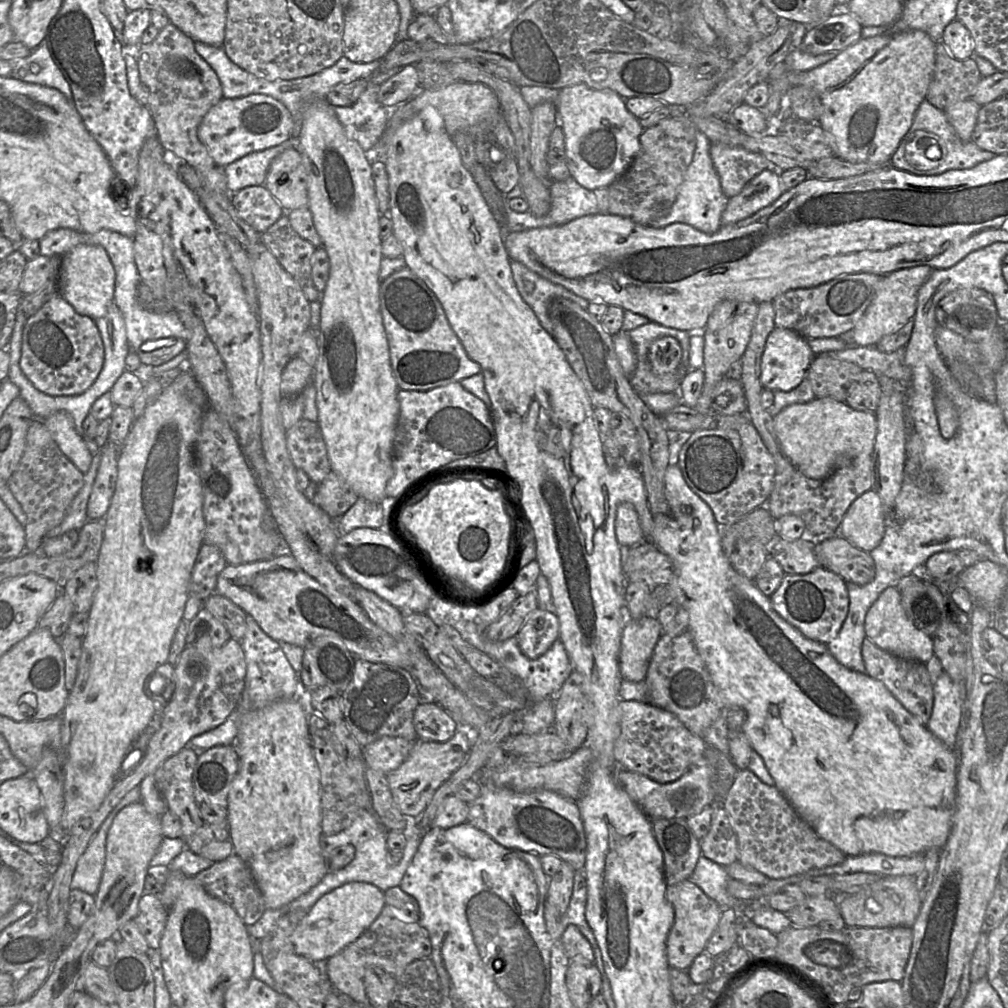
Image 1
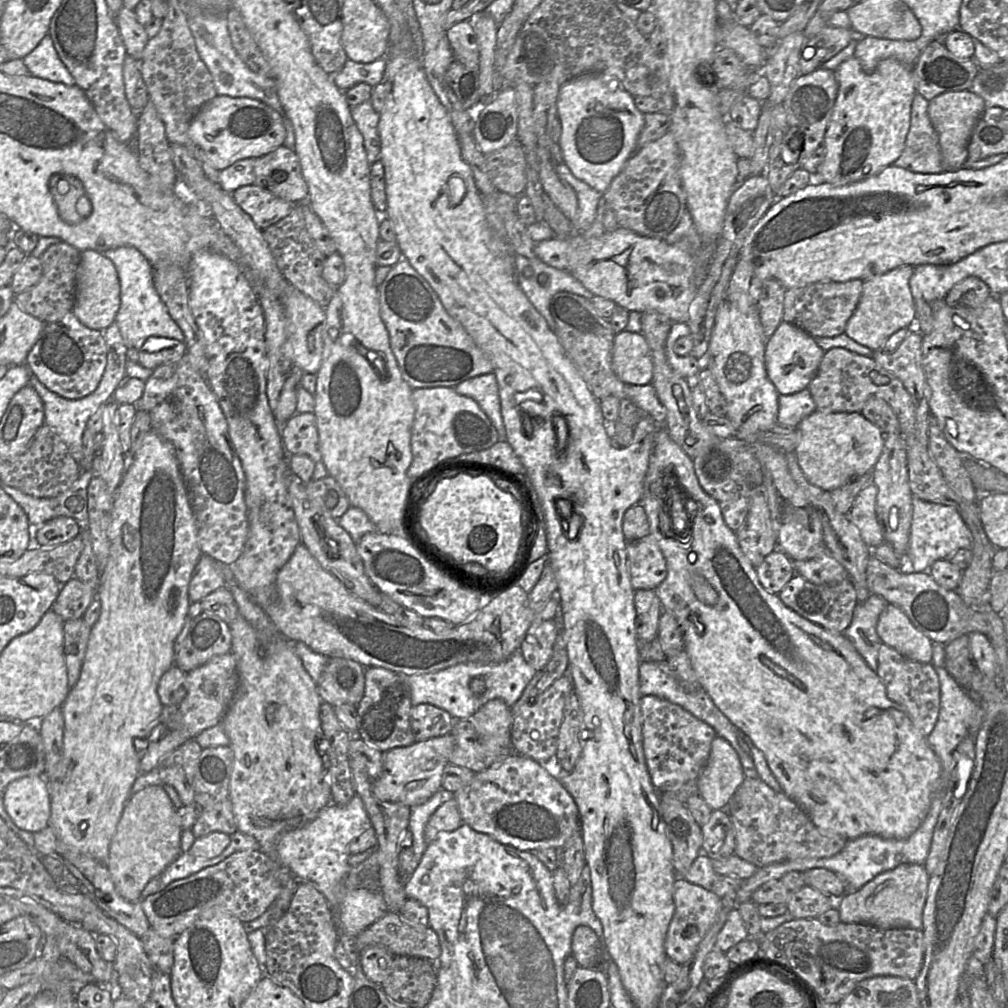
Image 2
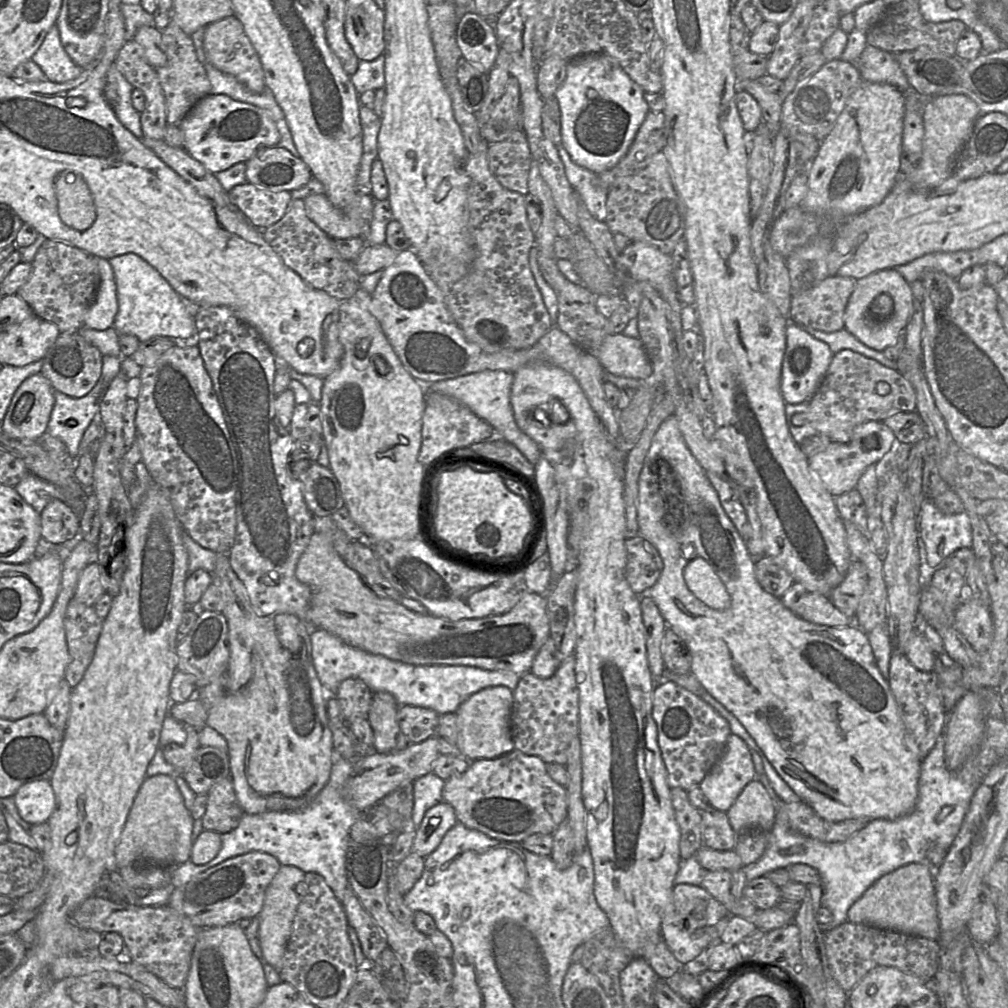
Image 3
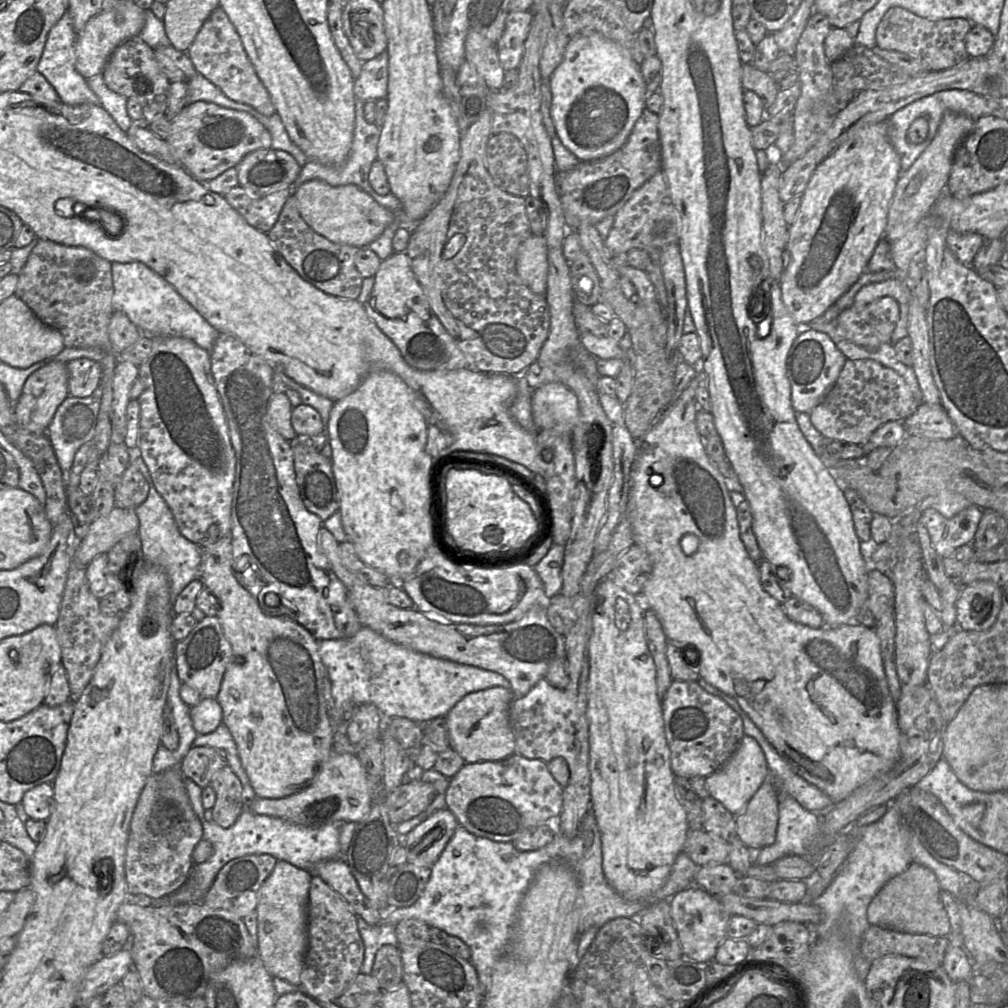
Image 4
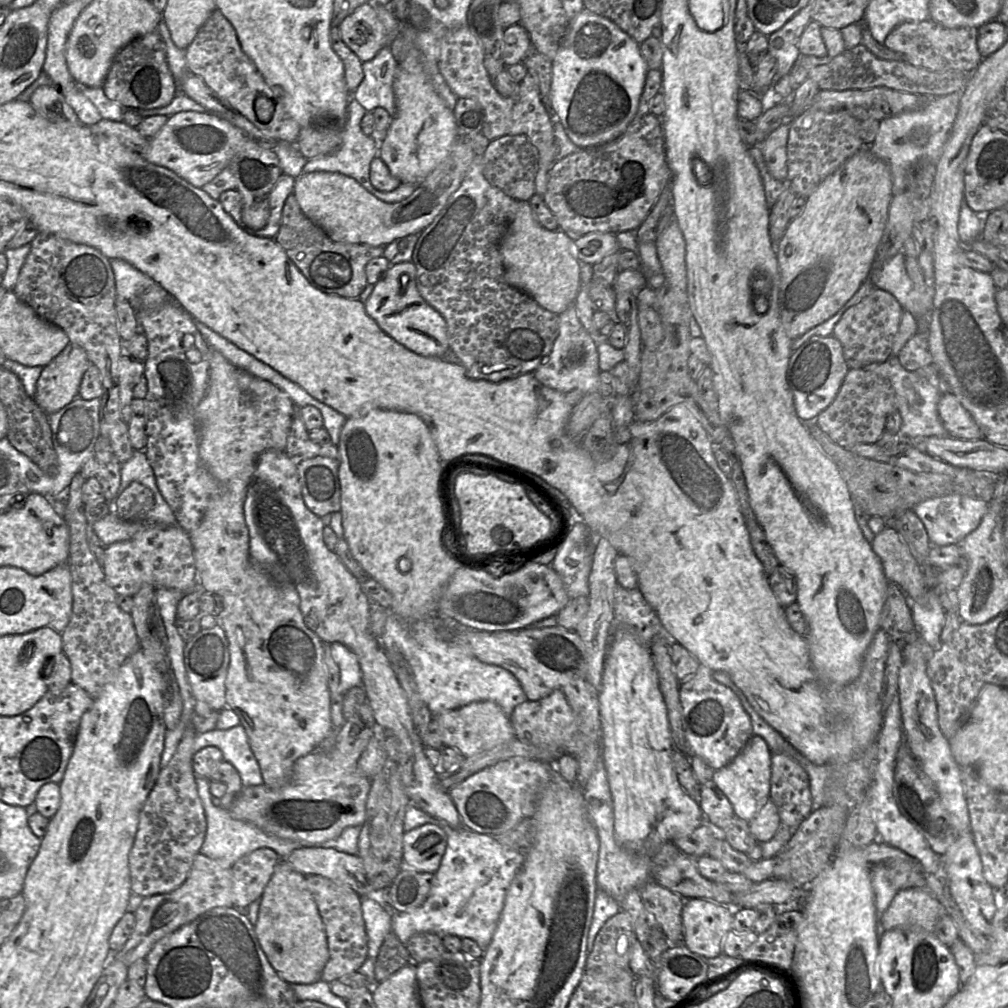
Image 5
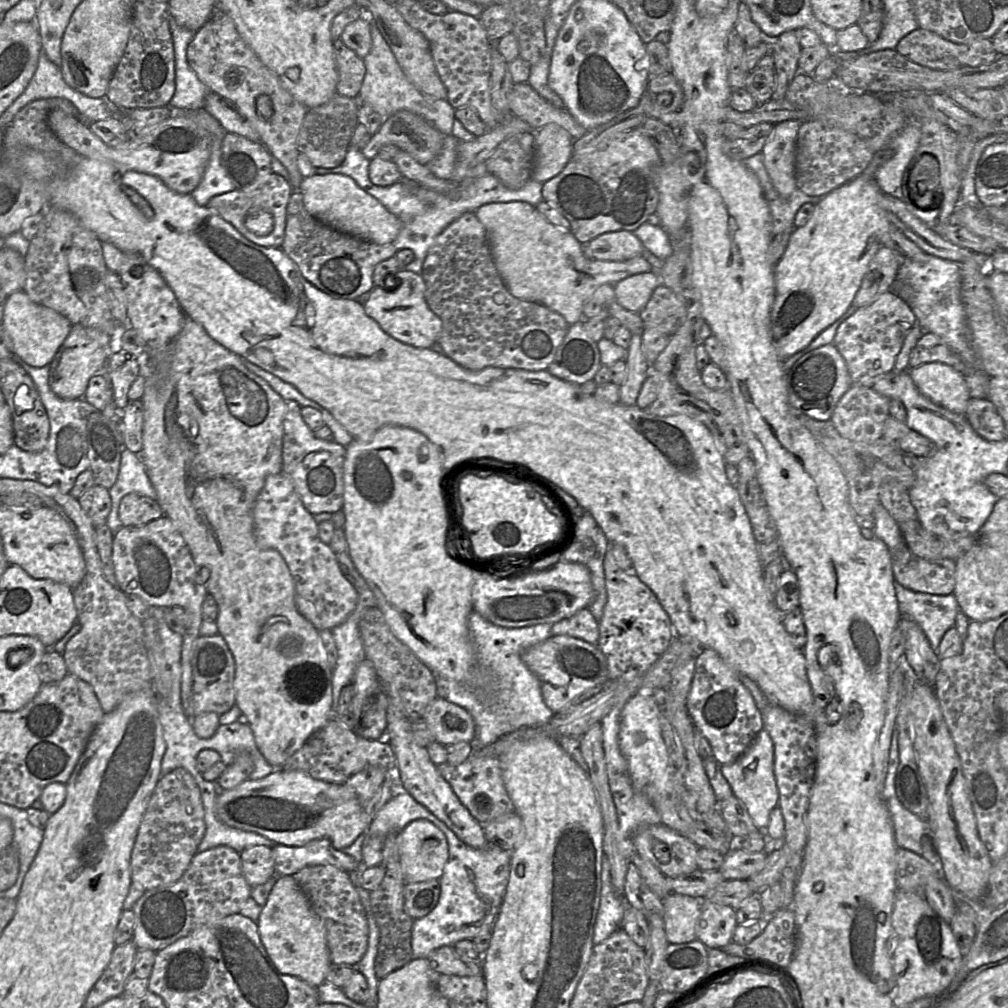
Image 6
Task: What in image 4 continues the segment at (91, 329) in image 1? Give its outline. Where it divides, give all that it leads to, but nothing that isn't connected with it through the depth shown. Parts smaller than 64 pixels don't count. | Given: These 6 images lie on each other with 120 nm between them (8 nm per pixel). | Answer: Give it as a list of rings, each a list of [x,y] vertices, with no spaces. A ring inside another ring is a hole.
[[[77,358],[67,362],[69,396],[85,398],[101,384],[102,366],[88,358]]]

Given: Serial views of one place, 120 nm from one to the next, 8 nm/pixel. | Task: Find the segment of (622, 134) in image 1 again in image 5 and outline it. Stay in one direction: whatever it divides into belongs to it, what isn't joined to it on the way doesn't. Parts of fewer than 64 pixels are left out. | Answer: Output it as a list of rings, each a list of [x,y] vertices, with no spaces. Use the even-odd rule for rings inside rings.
[[[584,8],[570,20],[553,60],[550,97],[552,109],[571,141],[579,148],[591,148],[620,137],[635,120],[648,70],[639,44],[610,19]]]

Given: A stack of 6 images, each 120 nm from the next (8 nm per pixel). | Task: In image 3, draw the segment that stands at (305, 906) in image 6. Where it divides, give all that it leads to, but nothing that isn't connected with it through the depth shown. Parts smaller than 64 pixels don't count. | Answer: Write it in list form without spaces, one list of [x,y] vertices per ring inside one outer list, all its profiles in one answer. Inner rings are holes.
[[[281,865],[265,892],[264,904],[258,915],[259,943],[265,963],[276,971],[286,951],[286,946],[292,931],[292,924],[299,904],[296,886],[303,881],[305,872],[297,867]]]

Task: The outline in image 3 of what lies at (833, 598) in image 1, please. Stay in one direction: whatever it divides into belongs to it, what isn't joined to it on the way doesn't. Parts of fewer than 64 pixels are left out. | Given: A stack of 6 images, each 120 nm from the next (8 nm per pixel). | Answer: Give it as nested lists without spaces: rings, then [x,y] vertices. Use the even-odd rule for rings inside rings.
[[[796,582],[780,600],[794,614],[814,624],[831,627],[845,627],[853,624],[853,618],[843,614],[828,596],[808,591]]]

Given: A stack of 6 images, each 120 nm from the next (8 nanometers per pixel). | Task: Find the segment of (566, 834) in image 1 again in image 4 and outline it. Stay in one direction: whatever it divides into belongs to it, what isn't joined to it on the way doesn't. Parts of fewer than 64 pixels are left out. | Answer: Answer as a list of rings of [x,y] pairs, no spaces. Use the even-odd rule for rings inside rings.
[[[515,753],[500,761],[465,763],[451,778],[445,791],[446,807],[454,814],[459,825],[470,833],[497,842],[513,842],[523,831],[544,823],[554,822],[561,814],[564,788],[549,771],[548,764],[541,759],[529,759]]]

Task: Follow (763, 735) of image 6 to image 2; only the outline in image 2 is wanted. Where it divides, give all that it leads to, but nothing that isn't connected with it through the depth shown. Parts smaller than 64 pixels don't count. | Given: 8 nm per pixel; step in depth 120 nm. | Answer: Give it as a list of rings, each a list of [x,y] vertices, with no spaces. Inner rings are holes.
[[[716,736],[709,758],[697,779],[698,794],[712,810],[723,810],[744,779],[738,753],[727,740]]]

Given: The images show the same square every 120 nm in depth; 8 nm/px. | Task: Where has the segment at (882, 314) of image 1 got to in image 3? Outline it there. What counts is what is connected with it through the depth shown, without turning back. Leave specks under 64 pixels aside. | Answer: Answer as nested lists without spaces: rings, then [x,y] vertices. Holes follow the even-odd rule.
[[[895,268],[885,269],[856,280],[844,312],[844,328],[866,346],[882,352],[887,347],[894,345],[900,336],[903,336],[913,312],[914,297],[910,284]],[[881,294],[891,296],[894,309],[889,317],[877,319],[871,315],[870,306],[873,300]]]

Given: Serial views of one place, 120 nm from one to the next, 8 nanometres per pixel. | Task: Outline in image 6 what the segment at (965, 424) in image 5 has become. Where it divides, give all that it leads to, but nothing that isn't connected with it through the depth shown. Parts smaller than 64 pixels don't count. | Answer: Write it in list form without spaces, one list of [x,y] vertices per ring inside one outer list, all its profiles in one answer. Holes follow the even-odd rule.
[[[971,397],[964,414],[972,429],[987,441],[1007,439],[1003,419],[987,398]]]

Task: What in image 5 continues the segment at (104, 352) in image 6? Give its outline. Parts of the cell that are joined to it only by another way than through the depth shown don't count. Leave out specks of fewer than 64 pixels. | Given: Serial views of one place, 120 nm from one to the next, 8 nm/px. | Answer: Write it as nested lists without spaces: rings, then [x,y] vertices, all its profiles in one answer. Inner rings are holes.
[[[70,343],[43,367],[34,400],[47,414],[57,412],[78,397],[82,377],[91,365],[80,346]]]

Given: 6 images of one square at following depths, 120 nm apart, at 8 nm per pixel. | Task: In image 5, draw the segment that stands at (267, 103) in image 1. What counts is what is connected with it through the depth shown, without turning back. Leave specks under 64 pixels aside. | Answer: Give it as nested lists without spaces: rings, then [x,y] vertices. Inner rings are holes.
[[[178,112],[169,116],[159,132],[149,139],[149,146],[142,156],[148,162],[168,168],[193,186],[201,188],[229,167],[247,139],[251,137],[226,119],[205,112]]]

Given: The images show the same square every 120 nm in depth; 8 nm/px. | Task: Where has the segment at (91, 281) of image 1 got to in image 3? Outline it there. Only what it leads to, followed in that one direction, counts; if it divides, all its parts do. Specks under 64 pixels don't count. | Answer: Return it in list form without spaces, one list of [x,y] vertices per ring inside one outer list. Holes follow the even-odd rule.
[[[97,258],[100,282],[93,302],[84,316],[84,327],[106,330],[114,327],[118,298],[114,272],[109,259]]]

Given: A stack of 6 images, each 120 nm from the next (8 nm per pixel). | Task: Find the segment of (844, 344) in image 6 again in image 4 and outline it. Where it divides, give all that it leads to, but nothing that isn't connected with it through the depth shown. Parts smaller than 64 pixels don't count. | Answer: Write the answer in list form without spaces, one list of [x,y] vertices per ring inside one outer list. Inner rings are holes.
[[[883,296],[863,306],[851,305],[836,319],[840,334],[867,350],[890,343],[899,319],[899,305],[890,296]]]

